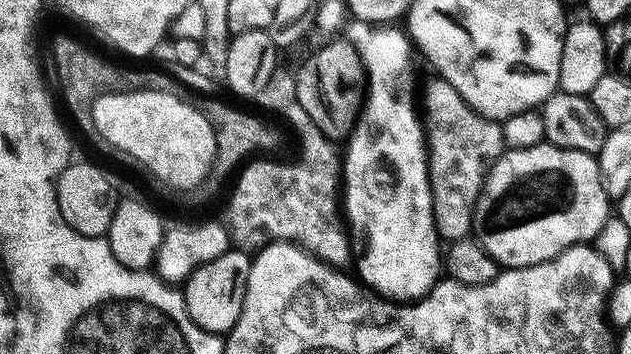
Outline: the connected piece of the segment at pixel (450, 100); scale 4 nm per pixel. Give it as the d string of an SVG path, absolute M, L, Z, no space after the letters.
M431 77L426 88L424 129L430 163L430 187L432 188L432 212L439 239L449 244L461 238L471 237L474 228L474 209L482 195L482 185L490 175L494 162L504 152L506 141L501 122L486 118L473 110L448 84L448 80Z

